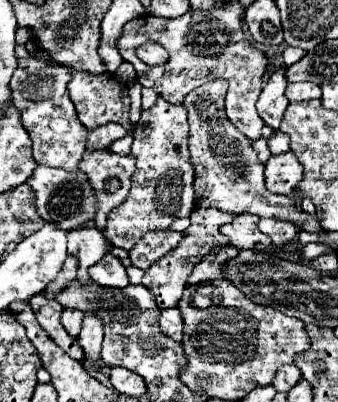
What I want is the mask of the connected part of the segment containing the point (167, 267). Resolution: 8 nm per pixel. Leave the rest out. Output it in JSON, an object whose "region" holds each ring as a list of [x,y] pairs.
{"region":[[[194,210],[190,214],[190,220],[192,224],[184,230],[184,238],[180,240],[180,244],[168,252],[166,256],[162,256],[158,262],[154,262],[146,272],[144,272],[144,278],[142,278],[142,286],[146,286],[152,294],[154,294],[154,300],[158,304],[160,310],[166,310],[166,308],[176,308],[180,298],[182,298],[182,292],[188,284],[188,278],[194,270],[194,266],[206,256],[206,254],[212,254],[212,252],[220,252],[222,248],[226,248],[230,242],[226,236],[220,234],[220,226],[226,224],[226,222],[232,222],[234,220],[234,214],[222,214],[220,210]]]}

